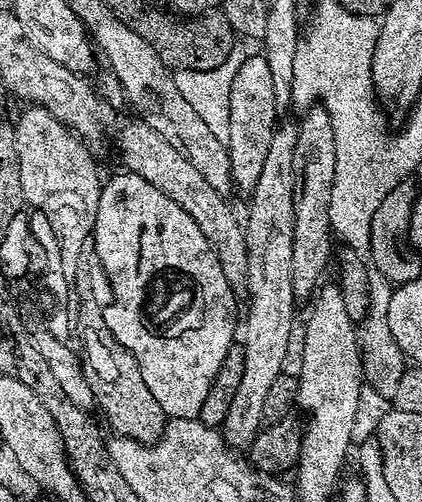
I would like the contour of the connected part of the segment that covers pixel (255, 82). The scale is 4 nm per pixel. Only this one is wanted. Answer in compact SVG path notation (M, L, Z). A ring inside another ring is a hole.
M261 54L244 57L229 89L229 126L226 142L229 150L229 170L238 191L252 193L256 181L259 180L264 158L268 155L268 145L271 144L271 136L274 135L274 128L277 125L277 117L279 118L279 111L275 104L269 64Z

